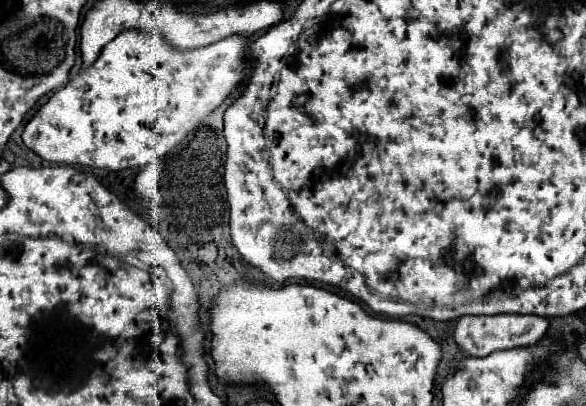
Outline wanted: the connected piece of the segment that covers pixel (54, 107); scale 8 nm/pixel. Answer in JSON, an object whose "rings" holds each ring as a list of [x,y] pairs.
{"rings":[[[125,29],[103,47],[93,65],[83,67],[63,89],[53,93],[47,103],[35,111],[23,129],[23,143],[41,159],[59,165],[85,165],[109,171],[144,167],[134,179],[133,190],[138,196],[144,196],[151,208],[159,207],[162,203],[159,183],[164,167],[161,157],[179,145],[245,79],[247,41],[249,39],[243,35],[231,35],[195,51],[179,51],[169,45],[161,33],[147,35],[137,29]]]}

